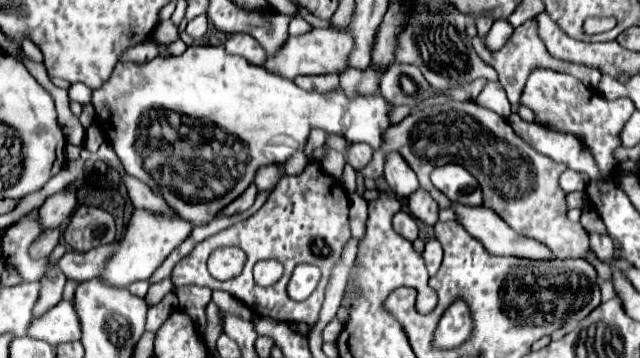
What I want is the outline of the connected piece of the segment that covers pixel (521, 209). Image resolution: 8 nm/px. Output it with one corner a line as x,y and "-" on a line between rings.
444,102
412,112
402,122
392,124
386,130
382,150
374,152
374,158
360,170
360,174
364,178
380,178
384,154
388,150
402,152
416,176
426,168
426,164
432,166
432,162
434,166
464,166
480,182
484,204
492,208
514,232
546,244
554,256
582,258
588,250
586,230
566,218
566,200
562,188
558,186
558,178
566,166
522,142
514,134
512,126
492,110
478,106
476,102

